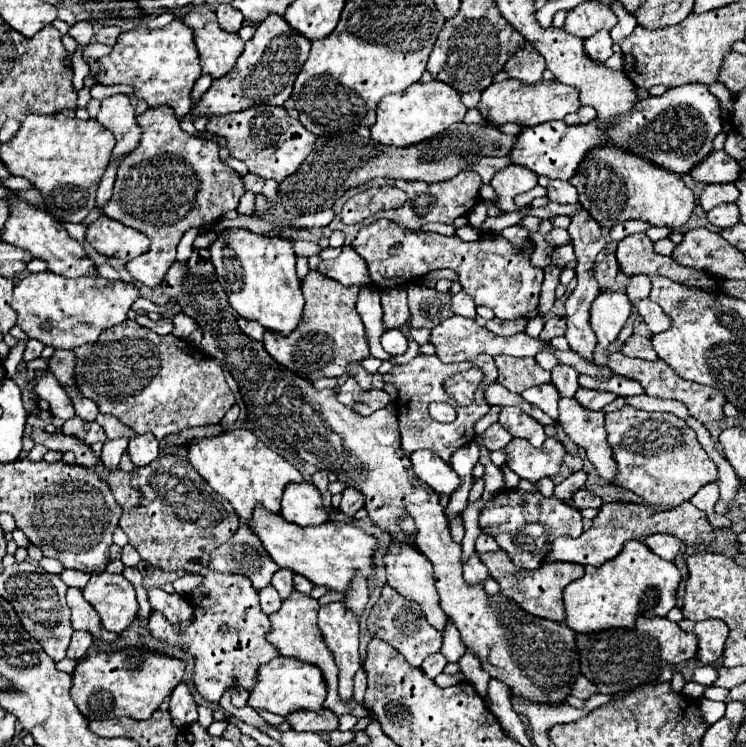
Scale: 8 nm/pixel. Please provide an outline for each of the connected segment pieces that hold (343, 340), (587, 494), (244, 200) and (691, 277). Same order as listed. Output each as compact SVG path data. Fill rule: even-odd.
M309 271L301 281L301 291L305 297L305 307L297 329L287 337L275 331L265 331L263 345L277 363L295 371L297 375L303 375L309 381L319 377L341 377L349 363L361 363L369 355L365 327L355 309L359 289L343 287L319 271Z
M581 489L581 491L573 497L573 505L575 505L577 509L585 509L585 507L595 507L595 509L599 509L599 507L603 505L603 501L601 501L601 497L597 497L595 493L591 493L589 489Z
M246 191L239 201L237 212L239 215L250 215L255 210L255 194Z
M633 233L633 235L627 235L625 239L621 239L615 255L617 255L621 269L627 275L635 275L635 273L645 273L649 277L665 275L673 281L695 285L695 287L701 287L707 291L721 287L721 279L715 279L709 273L701 273L699 269L693 269L693 267L683 267L683 265L675 263L673 257L655 255L653 243L649 241L649 237L645 233Z

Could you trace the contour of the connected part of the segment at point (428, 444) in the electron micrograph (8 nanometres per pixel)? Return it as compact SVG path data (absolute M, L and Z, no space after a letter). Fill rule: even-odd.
M481 353L479 357L471 359L471 361L463 361L463 363L441 363L441 359L437 355L417 355L415 359L411 359L405 365L395 365L391 373L383 375L385 383L391 383L397 387L397 417L399 417L399 431L401 431L401 449L405 453L413 453L417 449L429 449L433 453L437 453L441 459L449 461L451 453L467 443L471 443L475 439L475 423L489 413L491 405L485 399L485 389L491 383L497 381L497 371L495 371L495 363L493 357L487 353ZM471 365L479 365L483 369L483 383L479 385L479 391L475 393L475 403L471 403L469 407L455 407L457 411L457 419L453 423L439 423L435 419L431 419L427 415L427 405L431 401L451 401L451 397L439 389L439 381L443 381L447 375L454 375L459 371L464 371Z

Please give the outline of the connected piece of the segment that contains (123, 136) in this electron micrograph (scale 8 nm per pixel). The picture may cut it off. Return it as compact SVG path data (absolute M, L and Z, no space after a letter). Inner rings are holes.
M113 95L101 101L101 111L97 113L97 121L105 125L117 139L117 145L113 149L113 157L131 153L139 139L141 139L141 125L137 125L135 107L131 105L131 99L127 95Z

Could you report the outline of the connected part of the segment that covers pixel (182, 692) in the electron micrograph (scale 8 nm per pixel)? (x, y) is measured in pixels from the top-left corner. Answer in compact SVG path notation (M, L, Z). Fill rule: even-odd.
M185 681L173 689L169 699L169 713L175 725L191 725L197 721L197 703Z

